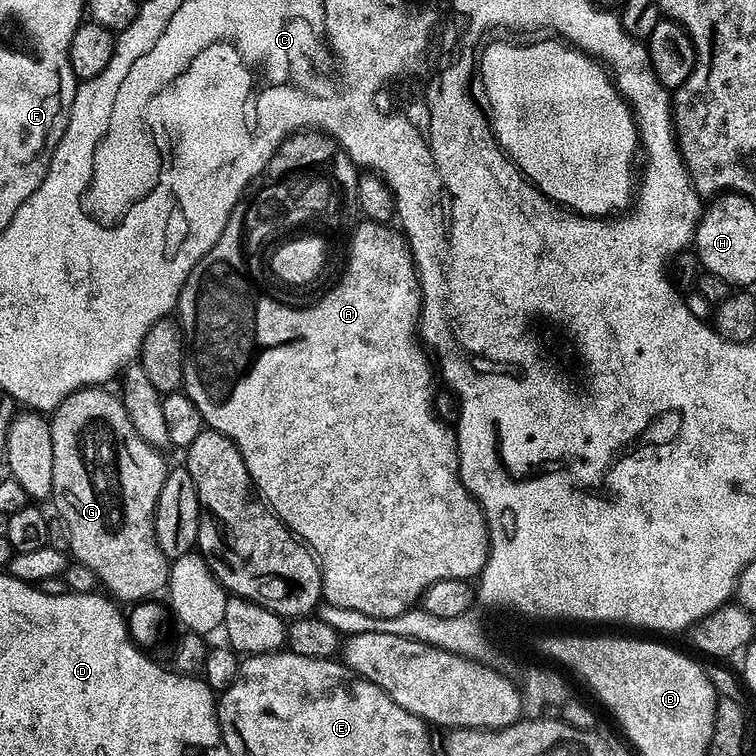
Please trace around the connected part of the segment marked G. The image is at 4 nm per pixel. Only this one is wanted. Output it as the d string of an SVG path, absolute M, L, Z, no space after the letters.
M85 386L79 388L76 392L72 392L62 401L55 412L51 413L50 425L52 431L53 442L53 490L50 497L51 503L56 503L55 511L66 522L66 526L70 526L70 546L72 547L71 555L77 561L94 570L99 583L107 591L111 593L117 601L130 600L129 602L147 601L149 598L155 597L155 592L165 587L168 582L168 571L170 561L164 556L156 544L156 531L154 530L154 518L156 517L156 503L158 502L158 494L162 494L162 482L166 475L166 467L164 468L164 460L159 451L153 448L151 444L146 443L138 434L138 430L134 430L134 426L130 422L130 418L124 409L124 402L120 399L115 391L107 392L109 389L104 386Z

